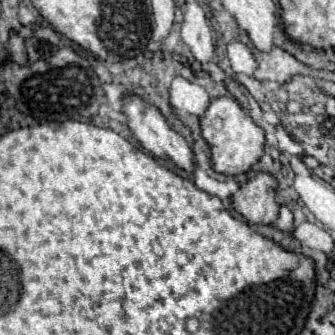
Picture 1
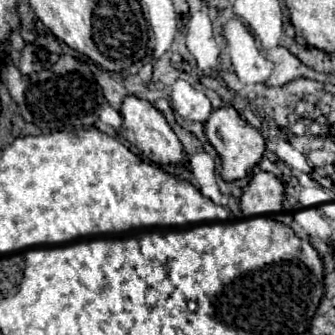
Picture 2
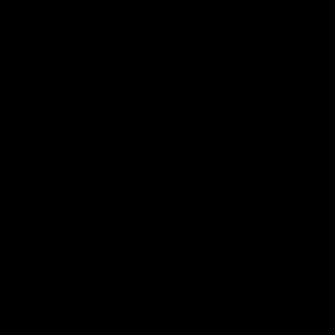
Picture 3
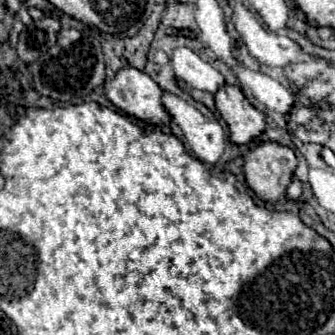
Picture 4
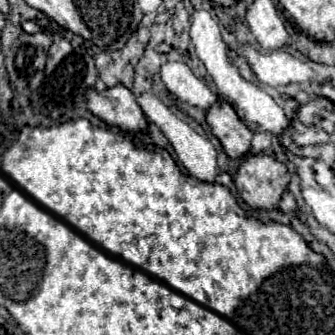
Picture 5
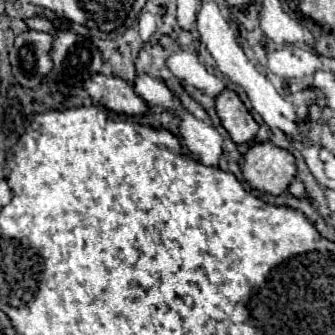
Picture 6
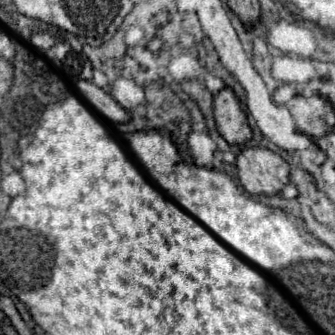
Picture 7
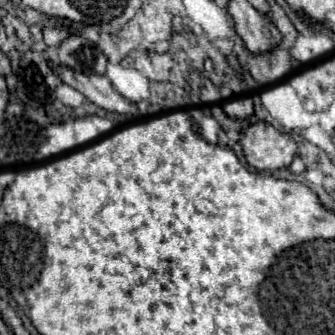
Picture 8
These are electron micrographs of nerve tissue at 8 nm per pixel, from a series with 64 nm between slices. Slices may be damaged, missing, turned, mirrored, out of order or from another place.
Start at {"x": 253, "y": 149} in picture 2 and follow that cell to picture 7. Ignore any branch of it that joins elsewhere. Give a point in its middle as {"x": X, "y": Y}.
{"x": 231, "y": 121}

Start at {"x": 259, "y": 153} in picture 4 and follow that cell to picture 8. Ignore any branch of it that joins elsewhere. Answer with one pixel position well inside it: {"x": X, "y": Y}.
{"x": 266, "y": 150}

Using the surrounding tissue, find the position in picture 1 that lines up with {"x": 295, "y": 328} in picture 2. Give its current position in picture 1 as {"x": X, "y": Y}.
{"x": 296, "y": 334}

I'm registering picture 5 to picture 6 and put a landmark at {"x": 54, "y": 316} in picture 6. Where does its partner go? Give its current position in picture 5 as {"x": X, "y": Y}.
{"x": 60, "y": 307}

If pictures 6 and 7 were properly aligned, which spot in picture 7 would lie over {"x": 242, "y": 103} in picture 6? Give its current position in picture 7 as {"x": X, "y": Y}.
{"x": 237, "y": 108}

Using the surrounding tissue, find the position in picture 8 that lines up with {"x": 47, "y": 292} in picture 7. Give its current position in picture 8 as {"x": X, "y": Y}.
{"x": 36, "y": 296}

